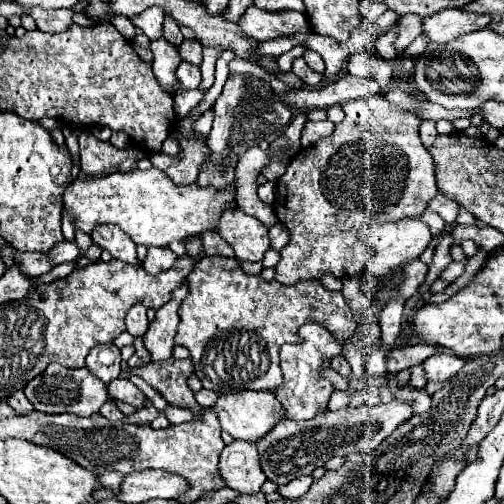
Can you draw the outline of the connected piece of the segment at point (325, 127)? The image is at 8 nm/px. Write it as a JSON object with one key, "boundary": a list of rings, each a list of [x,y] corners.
{"boundary":[[[325,120],[325,122],[307,122],[307,126],[303,128],[303,134],[301,134],[301,144],[303,148],[315,144],[319,138],[323,136],[329,136],[333,132],[333,122]]]}

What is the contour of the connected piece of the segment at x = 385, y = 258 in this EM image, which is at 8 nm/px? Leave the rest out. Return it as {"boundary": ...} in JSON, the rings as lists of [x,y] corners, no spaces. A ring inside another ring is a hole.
{"boundary":[[[403,218],[399,222],[385,222],[385,224],[365,224],[357,238],[365,244],[369,244],[375,252],[373,260],[369,262],[367,266],[367,272],[373,274],[373,276],[387,276],[399,268],[403,268],[407,262],[419,258],[419,254],[429,246],[431,242],[431,232],[429,232],[429,226],[421,220],[415,220],[415,218]]]}

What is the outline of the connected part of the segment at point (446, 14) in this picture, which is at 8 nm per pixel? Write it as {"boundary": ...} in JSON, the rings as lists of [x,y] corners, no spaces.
{"boundary":[[[451,8],[439,14],[433,14],[431,18],[423,18],[423,36],[427,38],[427,42],[445,44],[457,38],[459,34],[481,30],[489,22],[491,18],[487,18],[485,14],[473,14],[459,8]]]}

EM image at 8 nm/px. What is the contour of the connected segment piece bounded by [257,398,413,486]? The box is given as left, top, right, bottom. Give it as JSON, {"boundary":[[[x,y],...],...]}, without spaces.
{"boundary":[[[393,398],[389,404],[343,408],[303,422],[283,420],[267,436],[257,440],[261,468],[269,480],[283,486],[295,476],[311,474],[315,468],[325,466],[325,462],[333,456],[347,456],[349,452],[375,450],[375,446],[379,446],[399,424],[403,424],[411,416],[413,416],[413,404]]]}

